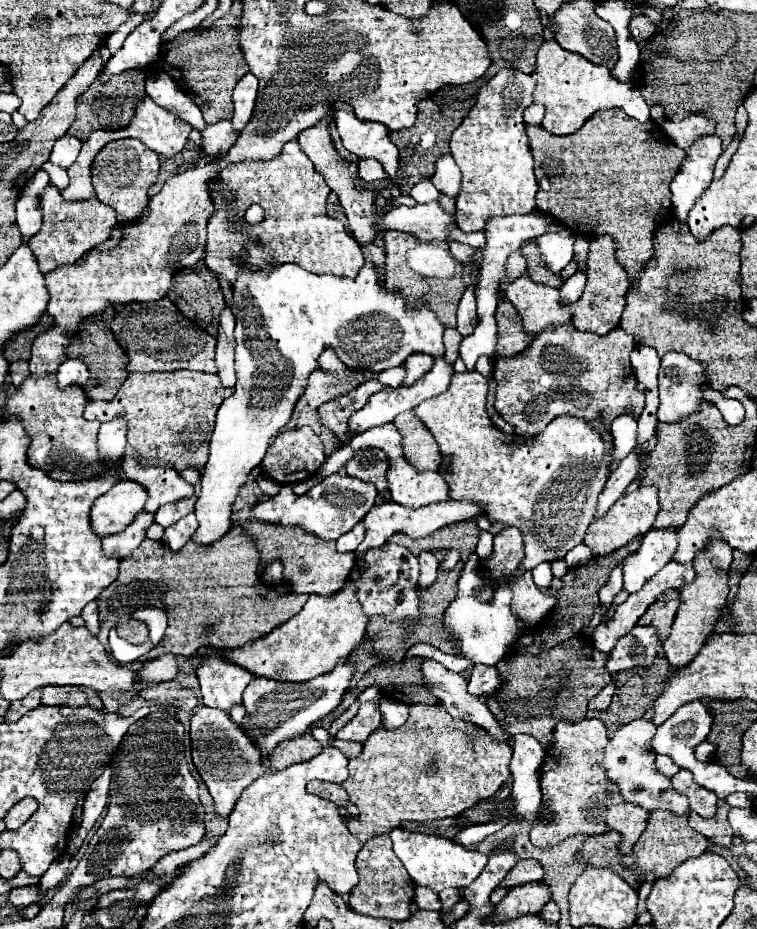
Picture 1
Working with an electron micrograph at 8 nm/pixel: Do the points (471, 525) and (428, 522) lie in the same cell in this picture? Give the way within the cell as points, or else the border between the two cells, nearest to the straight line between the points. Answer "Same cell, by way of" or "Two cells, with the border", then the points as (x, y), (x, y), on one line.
Two cells, with the border (389, 541), (389, 538), (396, 533), (406, 534), (414, 539), (432, 536), (439, 528), (443, 528), (447, 524), (476, 518)

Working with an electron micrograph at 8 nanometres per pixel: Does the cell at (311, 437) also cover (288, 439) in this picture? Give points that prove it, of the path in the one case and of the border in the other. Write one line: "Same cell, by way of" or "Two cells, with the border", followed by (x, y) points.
Same cell, by way of (300, 437)

